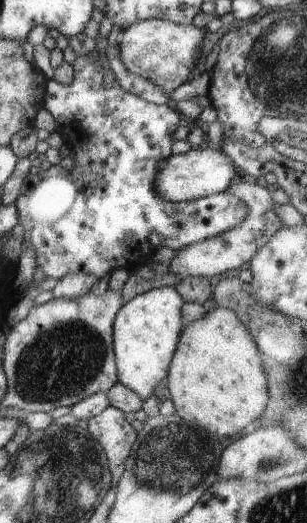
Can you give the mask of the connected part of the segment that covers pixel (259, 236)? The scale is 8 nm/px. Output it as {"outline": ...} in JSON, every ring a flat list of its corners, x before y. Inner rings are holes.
{"outline":[[239,182,237,184,229,184,226,192,233,194,244,202,244,206,248,208,246,218,236,226,230,228,222,234,212,236,212,238,204,239,194,244,188,244,185,248,175,251,174,257,167,264,168,270,172,274,176,274,176,278,204,277,209,278,214,274,221,274,226,270,238,268,248,262,257,248,260,248,268,239,282,227,280,218,274,214,271,197,271,188,262,187,255,182]]}

